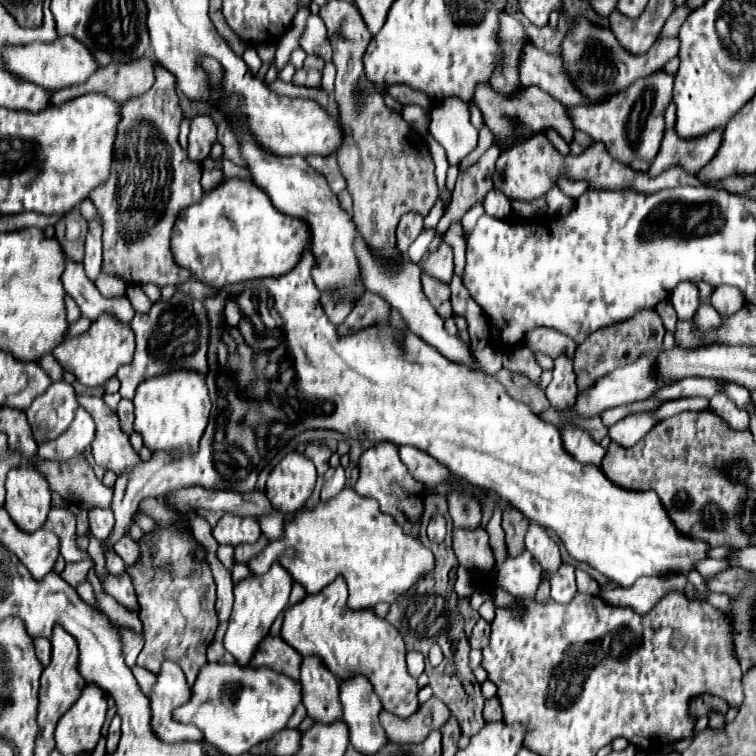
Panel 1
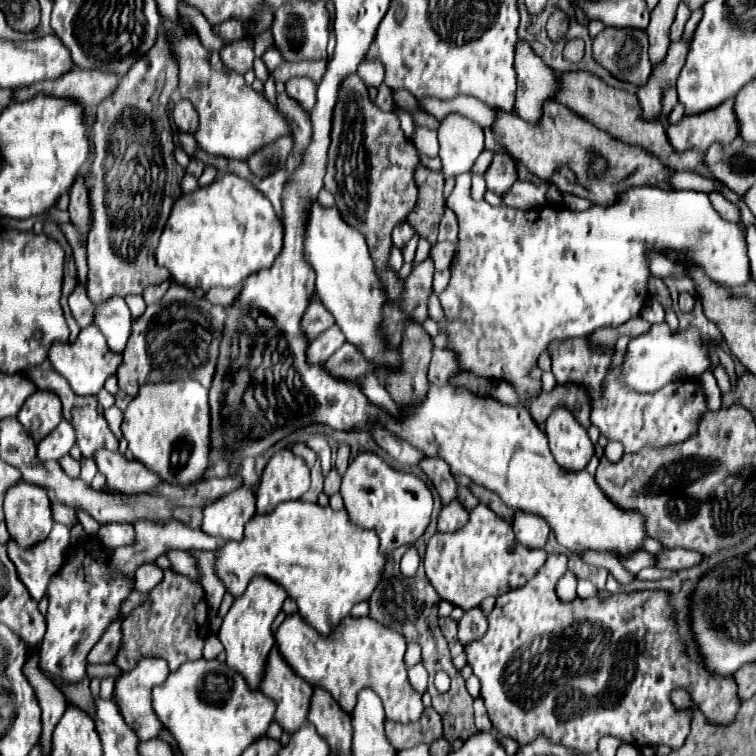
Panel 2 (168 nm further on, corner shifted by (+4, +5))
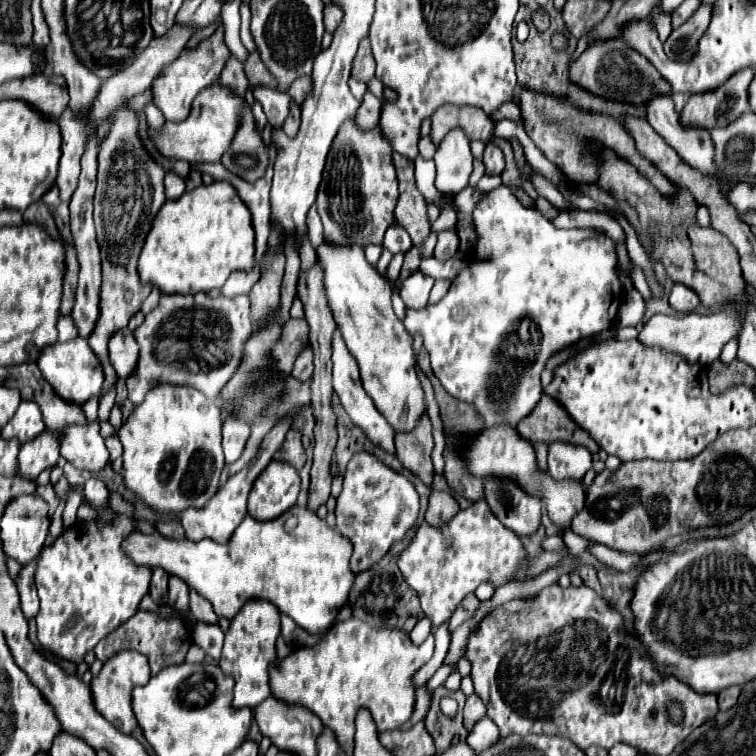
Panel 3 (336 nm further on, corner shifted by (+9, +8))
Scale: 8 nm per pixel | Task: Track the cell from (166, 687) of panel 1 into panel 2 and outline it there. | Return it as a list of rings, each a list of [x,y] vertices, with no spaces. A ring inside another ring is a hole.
[[[144,657],[136,663],[134,669],[122,673],[118,679],[116,679],[116,685],[114,685],[114,693],[112,693],[112,699],[114,703],[118,705],[120,709],[120,715],[124,717],[124,721],[134,729],[134,733],[138,735],[140,741],[148,741],[148,739],[154,739],[158,735],[158,731],[162,731],[162,723],[154,717],[154,711],[152,711],[152,705],[150,705],[150,691],[154,685],[160,685],[162,681],[166,681],[168,677],[168,669],[166,669],[166,661],[158,659],[158,657]]]

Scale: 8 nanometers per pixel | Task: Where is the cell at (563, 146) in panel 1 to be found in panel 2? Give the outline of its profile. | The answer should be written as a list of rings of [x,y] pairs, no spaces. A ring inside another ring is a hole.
[[[466,173],[456,177],[446,207],[458,215],[460,235],[458,259],[452,263],[452,279],[438,295],[444,311],[444,323],[438,325],[438,333],[446,337],[446,349],[456,355],[460,373],[506,381],[516,389],[520,403],[542,391],[542,381],[532,379],[530,369],[536,367],[540,353],[552,341],[590,337],[600,327],[620,327],[640,315],[648,297],[650,277],[646,251],[682,249],[708,277],[726,287],[740,287],[752,279],[746,237],[740,225],[720,219],[710,205],[708,193],[630,189],[630,193],[622,193],[622,201],[608,207],[594,205],[582,213],[552,205],[522,211],[474,201],[470,197],[470,173]]]

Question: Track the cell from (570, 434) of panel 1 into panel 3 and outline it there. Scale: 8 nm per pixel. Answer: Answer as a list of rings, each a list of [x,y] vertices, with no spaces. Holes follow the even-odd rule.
[[[569,442],[549,444],[549,474],[555,480],[581,480],[591,468],[591,452],[583,446],[569,446]]]

